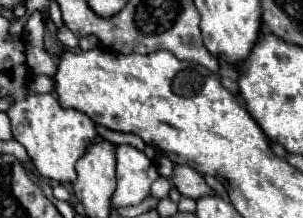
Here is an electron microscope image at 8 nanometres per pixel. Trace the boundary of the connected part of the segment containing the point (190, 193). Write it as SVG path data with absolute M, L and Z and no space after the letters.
M174 165L170 181L176 185L176 189L184 197L190 197L190 199L198 199L198 197L202 197L202 193L214 193L206 185L204 177L198 171L194 171L192 167L188 167L188 165Z

